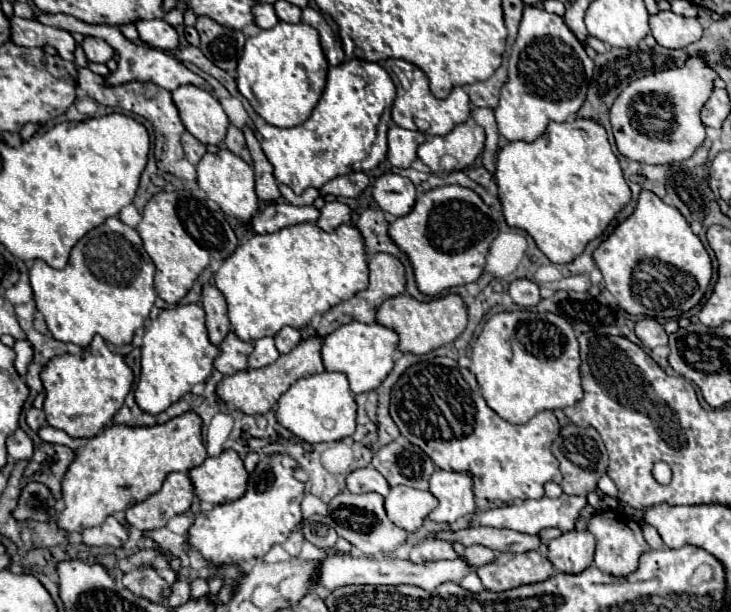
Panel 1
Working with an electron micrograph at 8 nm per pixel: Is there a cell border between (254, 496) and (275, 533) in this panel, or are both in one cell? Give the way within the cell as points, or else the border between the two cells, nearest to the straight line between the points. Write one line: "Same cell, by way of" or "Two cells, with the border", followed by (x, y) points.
Same cell, by way of (270, 509)

